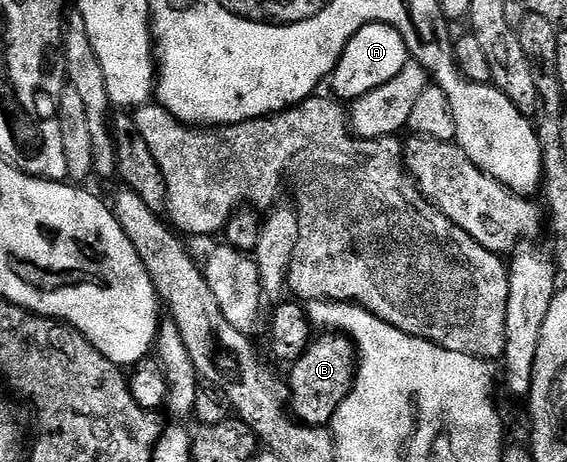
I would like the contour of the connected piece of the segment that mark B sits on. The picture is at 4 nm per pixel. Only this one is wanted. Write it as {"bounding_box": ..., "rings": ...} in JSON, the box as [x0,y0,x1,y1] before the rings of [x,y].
{"bounding_box":[289,331,355,426],"rings":[[[327,331],[324,334],[324,337],[316,336],[304,353],[290,366],[289,409],[294,420],[304,425],[330,426],[337,415],[337,407],[341,407],[355,382],[355,342],[346,333]]]}

